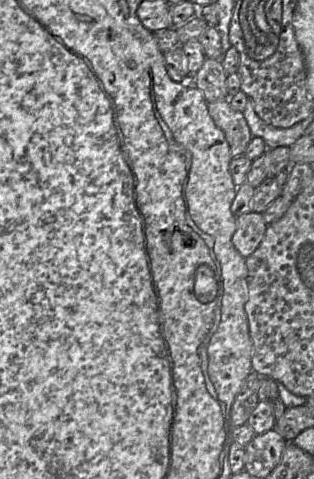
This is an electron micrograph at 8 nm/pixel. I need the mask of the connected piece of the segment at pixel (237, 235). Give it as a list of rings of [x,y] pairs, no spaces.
[[[250,211],[237,217],[232,243],[244,258],[258,248],[265,236],[267,225],[262,213]]]

